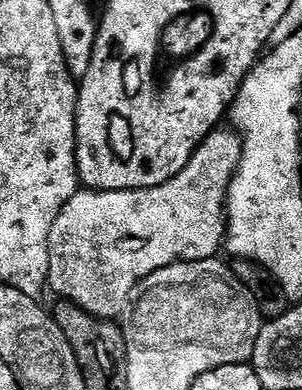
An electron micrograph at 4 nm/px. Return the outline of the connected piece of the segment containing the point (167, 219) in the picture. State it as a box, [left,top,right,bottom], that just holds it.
[48,130,242,320]

